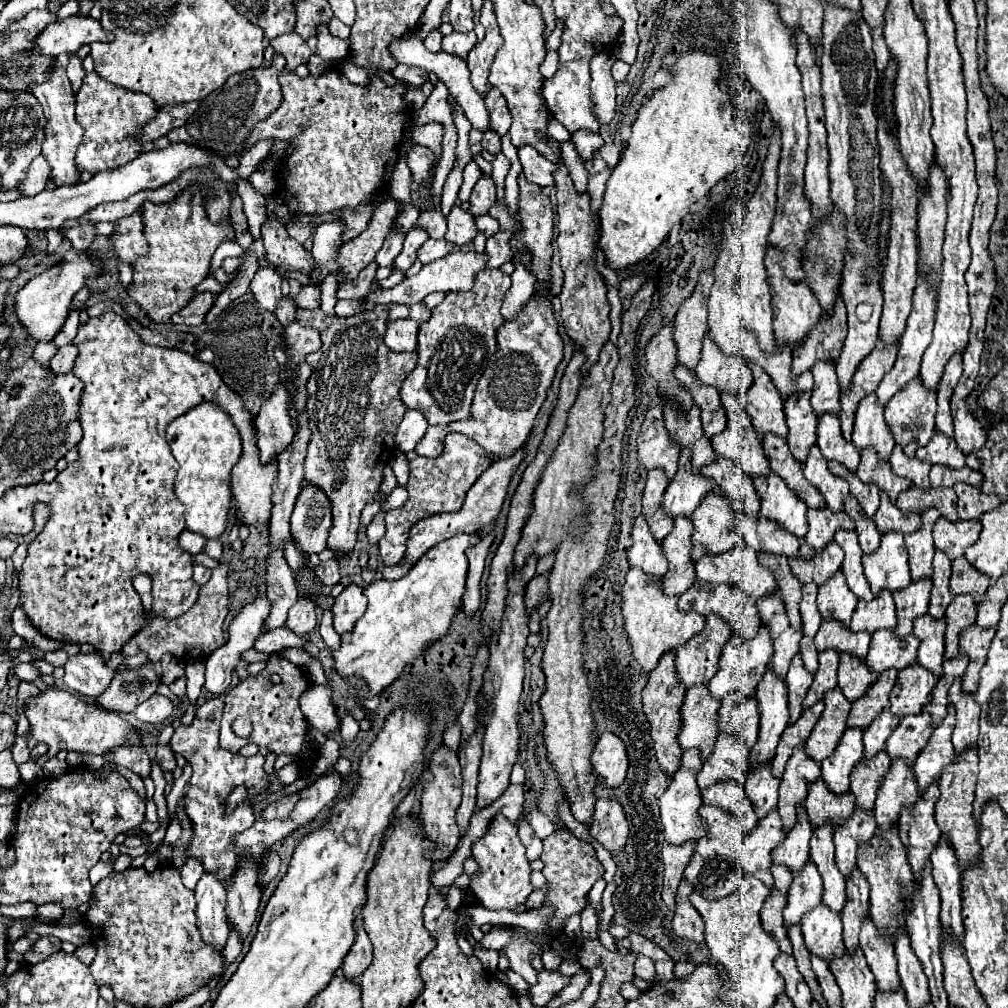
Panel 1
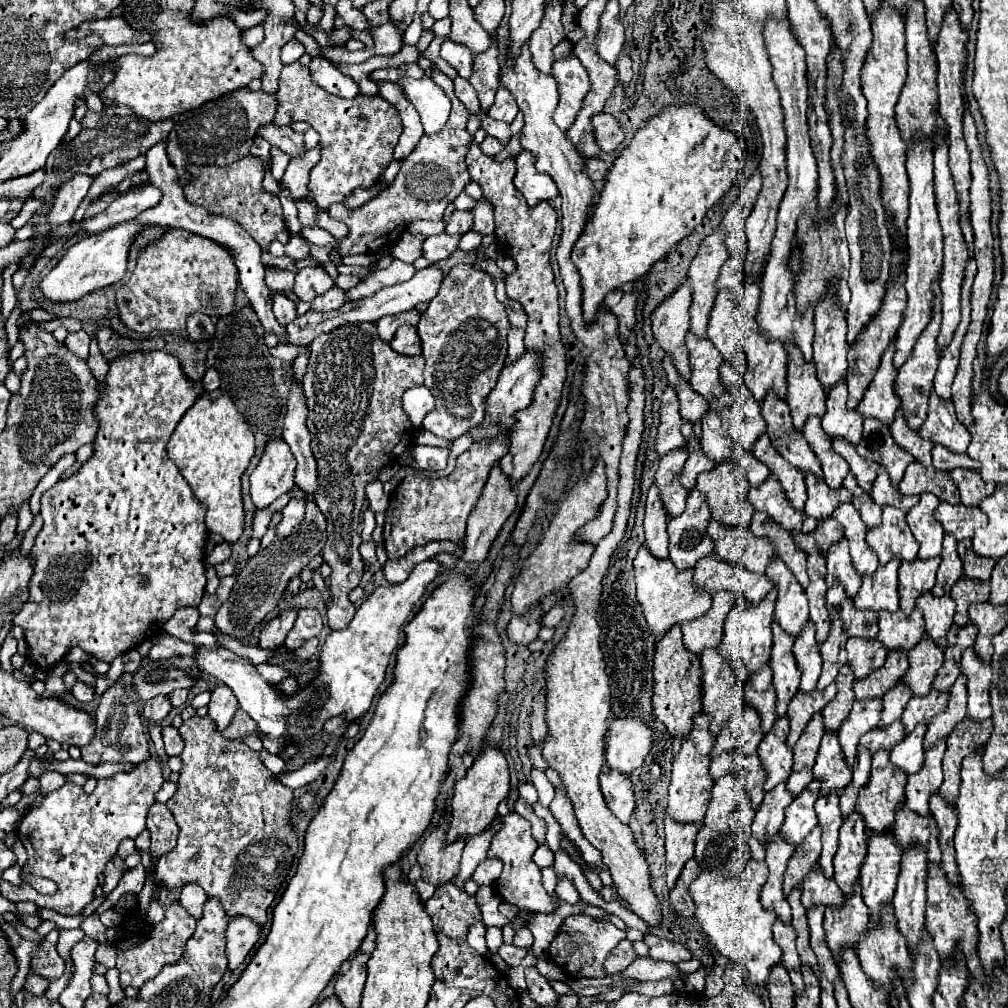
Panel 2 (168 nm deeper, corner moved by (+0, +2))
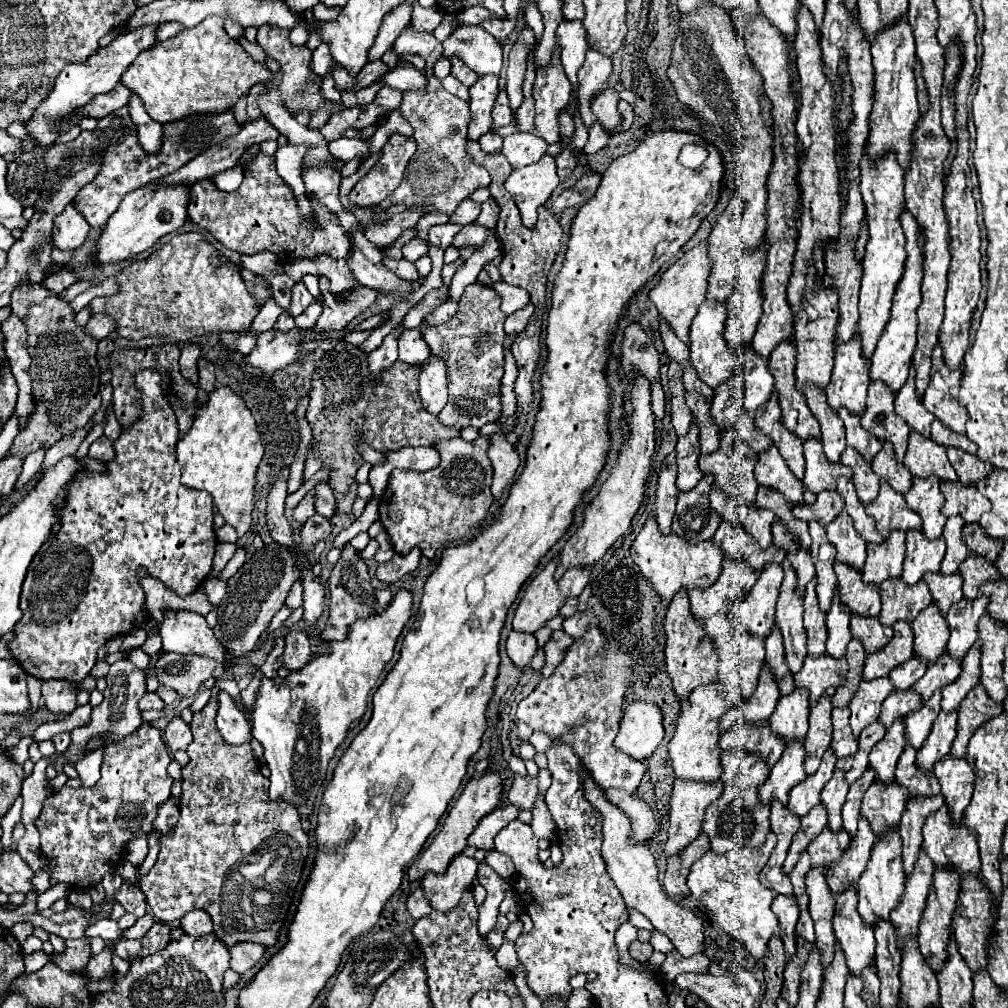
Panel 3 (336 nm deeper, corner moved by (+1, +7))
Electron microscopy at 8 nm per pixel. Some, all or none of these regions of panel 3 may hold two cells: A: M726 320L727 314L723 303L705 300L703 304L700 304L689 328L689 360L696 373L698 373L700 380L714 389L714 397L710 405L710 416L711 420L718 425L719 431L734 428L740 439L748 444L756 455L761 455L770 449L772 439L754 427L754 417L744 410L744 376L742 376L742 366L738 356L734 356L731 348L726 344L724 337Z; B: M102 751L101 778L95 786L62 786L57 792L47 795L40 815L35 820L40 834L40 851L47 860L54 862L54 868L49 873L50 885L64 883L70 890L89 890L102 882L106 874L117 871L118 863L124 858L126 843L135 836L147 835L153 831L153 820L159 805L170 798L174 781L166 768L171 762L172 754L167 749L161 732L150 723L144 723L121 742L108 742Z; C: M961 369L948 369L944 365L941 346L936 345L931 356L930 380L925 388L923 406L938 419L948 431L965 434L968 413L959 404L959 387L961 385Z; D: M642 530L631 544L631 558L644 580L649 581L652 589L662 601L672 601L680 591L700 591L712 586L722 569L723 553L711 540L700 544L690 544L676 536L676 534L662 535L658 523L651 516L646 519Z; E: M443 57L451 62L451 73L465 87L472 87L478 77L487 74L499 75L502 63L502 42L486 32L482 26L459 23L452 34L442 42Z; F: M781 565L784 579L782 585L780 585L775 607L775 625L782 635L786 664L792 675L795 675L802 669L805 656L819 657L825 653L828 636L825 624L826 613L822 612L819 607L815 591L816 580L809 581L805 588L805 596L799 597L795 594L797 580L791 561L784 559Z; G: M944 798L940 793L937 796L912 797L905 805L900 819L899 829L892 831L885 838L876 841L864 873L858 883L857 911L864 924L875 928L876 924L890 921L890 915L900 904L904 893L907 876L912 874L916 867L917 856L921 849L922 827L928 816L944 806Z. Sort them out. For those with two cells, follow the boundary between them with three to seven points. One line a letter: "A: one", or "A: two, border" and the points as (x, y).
A: two, border (741, 368), (739, 367), (728, 379), (714, 389)
B: one
C: one
D: one
E: two, border (448, 58), (455, 54), (478, 76)
F: two, border (803, 597), (802, 624), (806, 635), (805, 646), (807, 655)
G: two, border (897, 830), (901, 844), (900, 861), (903, 873), (906, 876)

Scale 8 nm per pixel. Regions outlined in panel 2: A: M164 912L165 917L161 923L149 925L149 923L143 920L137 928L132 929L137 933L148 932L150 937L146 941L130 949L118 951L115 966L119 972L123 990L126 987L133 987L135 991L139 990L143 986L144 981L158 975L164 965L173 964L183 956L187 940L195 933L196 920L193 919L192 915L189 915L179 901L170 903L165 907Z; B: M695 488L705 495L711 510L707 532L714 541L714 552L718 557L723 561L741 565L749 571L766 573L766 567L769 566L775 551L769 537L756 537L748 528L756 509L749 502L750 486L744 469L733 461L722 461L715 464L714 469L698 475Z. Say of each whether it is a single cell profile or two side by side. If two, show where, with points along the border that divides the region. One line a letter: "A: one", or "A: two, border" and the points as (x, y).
A: one
B: two, border (711, 518), (720, 520), (724, 524), (747, 528)

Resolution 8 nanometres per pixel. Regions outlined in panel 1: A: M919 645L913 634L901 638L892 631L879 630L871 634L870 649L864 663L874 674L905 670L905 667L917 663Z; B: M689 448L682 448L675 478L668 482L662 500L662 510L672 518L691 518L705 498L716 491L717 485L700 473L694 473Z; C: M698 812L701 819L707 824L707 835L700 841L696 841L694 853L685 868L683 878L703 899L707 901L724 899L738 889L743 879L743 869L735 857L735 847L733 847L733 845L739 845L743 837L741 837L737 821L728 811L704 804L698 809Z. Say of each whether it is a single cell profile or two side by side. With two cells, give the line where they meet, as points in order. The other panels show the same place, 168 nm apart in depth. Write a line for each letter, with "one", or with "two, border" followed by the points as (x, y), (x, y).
A: one
B: one
C: one

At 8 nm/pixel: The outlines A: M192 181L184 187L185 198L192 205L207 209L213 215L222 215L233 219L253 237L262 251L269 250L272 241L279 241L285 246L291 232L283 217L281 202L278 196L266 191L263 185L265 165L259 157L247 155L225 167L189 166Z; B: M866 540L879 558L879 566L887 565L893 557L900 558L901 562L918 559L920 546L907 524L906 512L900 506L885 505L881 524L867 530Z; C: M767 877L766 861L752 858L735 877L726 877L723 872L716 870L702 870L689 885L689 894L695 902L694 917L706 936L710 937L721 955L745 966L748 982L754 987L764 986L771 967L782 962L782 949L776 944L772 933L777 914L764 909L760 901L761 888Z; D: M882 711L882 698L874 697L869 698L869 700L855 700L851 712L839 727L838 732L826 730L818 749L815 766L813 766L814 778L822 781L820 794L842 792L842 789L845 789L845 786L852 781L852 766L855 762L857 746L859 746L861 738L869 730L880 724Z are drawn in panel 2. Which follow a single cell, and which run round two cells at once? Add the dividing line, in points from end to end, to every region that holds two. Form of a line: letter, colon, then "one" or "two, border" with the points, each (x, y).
A: one
B: one
C: one
D: two, border (838, 732), (837, 738), (840, 748), (844, 758), (851, 766)

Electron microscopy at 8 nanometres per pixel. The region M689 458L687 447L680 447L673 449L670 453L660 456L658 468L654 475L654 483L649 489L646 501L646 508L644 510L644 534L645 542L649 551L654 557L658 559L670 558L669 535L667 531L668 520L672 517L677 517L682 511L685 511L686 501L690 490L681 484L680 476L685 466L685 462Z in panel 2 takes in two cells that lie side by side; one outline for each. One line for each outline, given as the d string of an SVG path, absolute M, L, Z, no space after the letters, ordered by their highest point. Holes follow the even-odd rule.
M687 447L673 449L670 453L660 456L654 482L658 487L660 499L665 504L670 518L677 517L685 511L690 490L681 484L680 476L689 458Z
M653 483L649 489L644 510L644 534L645 542L649 551L658 559L670 558L669 535L667 531L670 515L665 510L665 504L660 499L658 487Z

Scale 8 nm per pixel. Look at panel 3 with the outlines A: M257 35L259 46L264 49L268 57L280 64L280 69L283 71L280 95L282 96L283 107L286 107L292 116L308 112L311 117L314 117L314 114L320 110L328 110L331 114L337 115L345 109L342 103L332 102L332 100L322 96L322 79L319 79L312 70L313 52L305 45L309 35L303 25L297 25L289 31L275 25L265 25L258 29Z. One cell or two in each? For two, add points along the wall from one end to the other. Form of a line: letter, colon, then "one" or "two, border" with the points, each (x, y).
A: two, border (289, 31), (288, 39), (293, 45), (304, 45)

